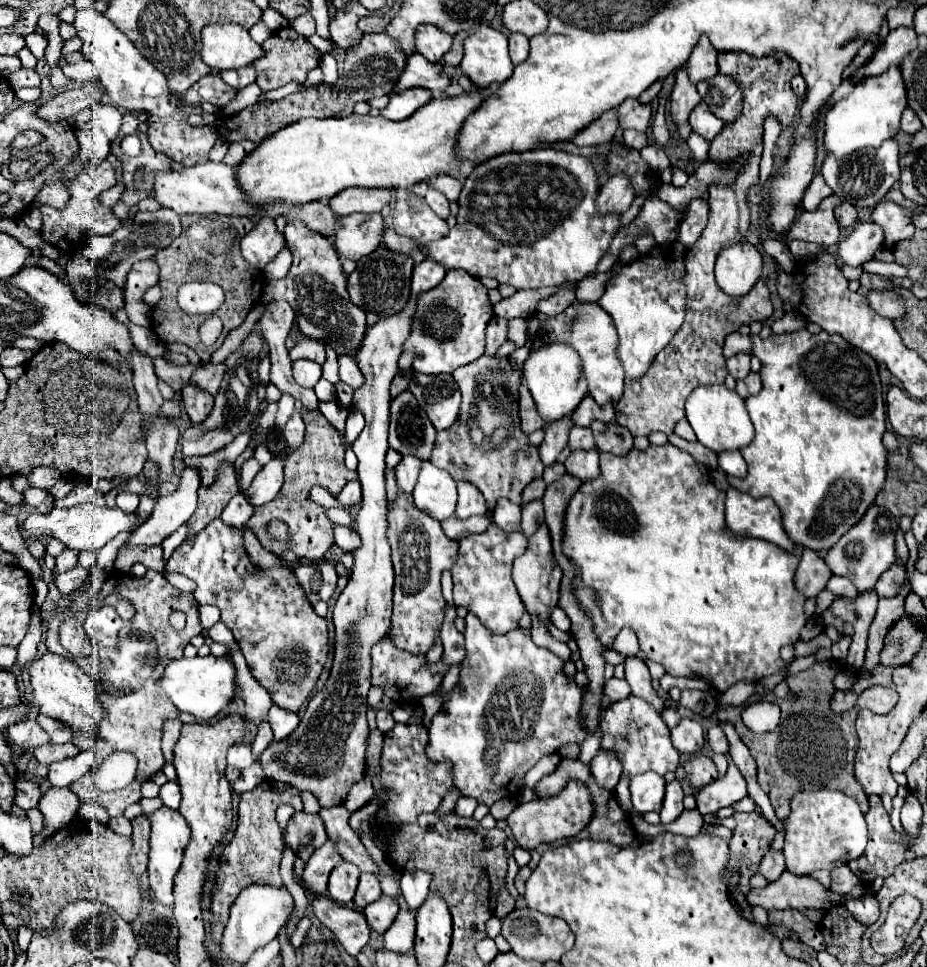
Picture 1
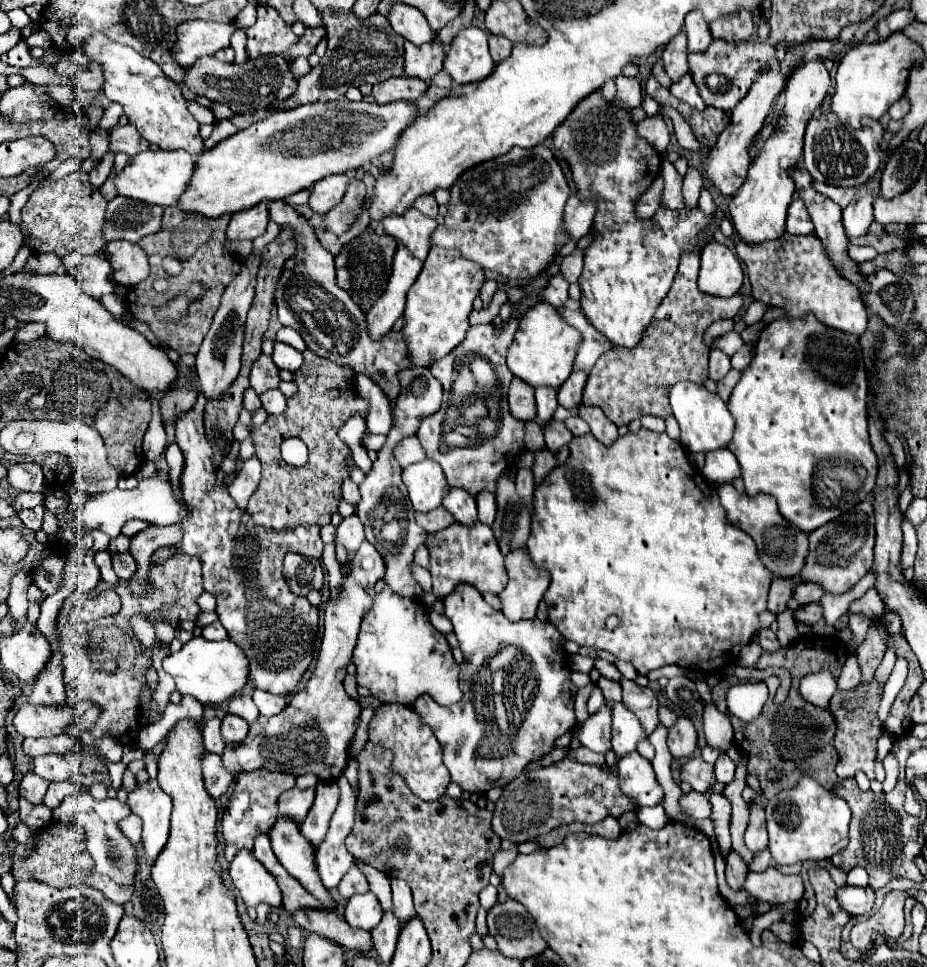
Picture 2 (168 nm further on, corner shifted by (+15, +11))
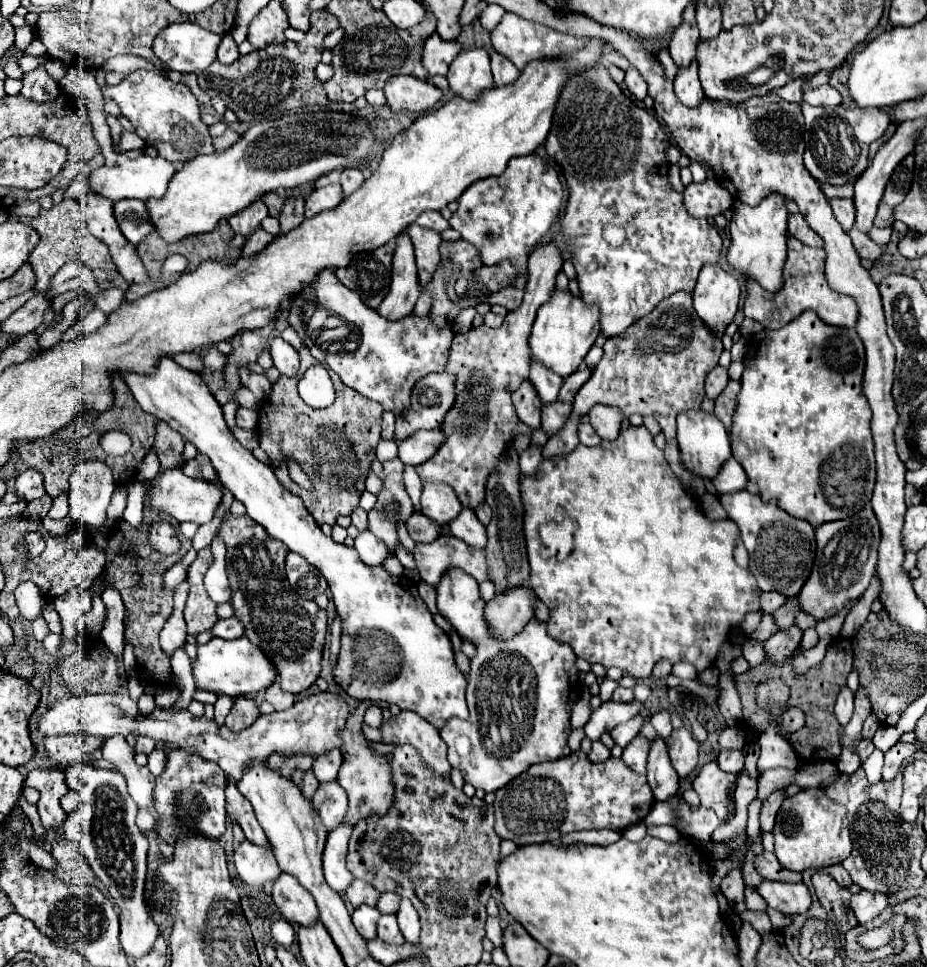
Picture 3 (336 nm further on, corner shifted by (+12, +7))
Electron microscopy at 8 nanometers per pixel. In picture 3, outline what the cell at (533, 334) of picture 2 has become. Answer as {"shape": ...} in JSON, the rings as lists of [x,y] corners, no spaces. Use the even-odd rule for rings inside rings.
{"shape":[[[555,289],[555,297],[551,297],[551,301],[547,301],[547,305],[543,305],[537,311],[537,317],[529,335],[531,363],[539,363],[565,379],[581,367],[599,331],[601,331],[599,309],[595,309],[593,305],[583,305],[579,297],[573,297],[571,293],[559,293]]]}

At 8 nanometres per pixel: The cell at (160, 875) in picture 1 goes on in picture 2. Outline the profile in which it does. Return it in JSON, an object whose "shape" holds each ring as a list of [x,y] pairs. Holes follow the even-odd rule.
{"shape":[[[148,779],[146,783],[136,783],[128,793],[128,805],[132,813],[144,821],[142,843],[146,855],[156,859],[168,841],[172,811],[170,797],[160,789],[158,779]]]}

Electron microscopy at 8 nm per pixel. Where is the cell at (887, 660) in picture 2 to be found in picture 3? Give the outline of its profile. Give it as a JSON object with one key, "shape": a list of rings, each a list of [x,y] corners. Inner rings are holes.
{"shape":[[[871,712],[864,722],[862,729],[862,738],[865,740],[872,739],[873,735],[876,733],[880,724],[881,722],[878,720],[876,715],[873,712]]]}

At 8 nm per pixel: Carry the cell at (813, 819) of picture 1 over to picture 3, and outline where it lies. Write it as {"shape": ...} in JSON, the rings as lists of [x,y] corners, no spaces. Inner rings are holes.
{"shape":[[[801,789],[797,795],[783,801],[775,827],[775,855],[789,871],[821,869],[837,865],[851,855],[853,841],[849,833],[847,809],[831,801],[823,789]]]}

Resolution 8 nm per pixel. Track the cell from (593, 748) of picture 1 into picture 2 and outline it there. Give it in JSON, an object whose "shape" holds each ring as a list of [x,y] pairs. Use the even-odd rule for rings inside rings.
{"shape":[[[594,687],[594,689],[592,689],[592,693],[590,693],[590,699],[588,699],[588,713],[598,711],[604,703],[606,703],[606,699],[604,699],[602,691],[600,691],[598,687]]]}

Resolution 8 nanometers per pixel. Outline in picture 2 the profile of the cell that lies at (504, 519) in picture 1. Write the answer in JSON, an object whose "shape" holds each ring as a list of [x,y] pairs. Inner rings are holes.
{"shape":[[[484,491],[476,495],[476,505],[478,505],[478,519],[484,525],[492,525],[496,517],[496,499],[492,493]]]}

